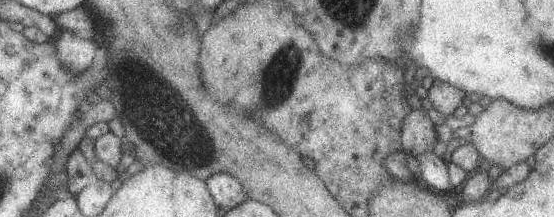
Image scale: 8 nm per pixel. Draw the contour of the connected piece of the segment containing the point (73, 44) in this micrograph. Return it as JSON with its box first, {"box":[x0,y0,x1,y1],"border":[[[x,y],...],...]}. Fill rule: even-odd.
{"box":[56,29,103,75],"border":[[[68,29],[60,32],[60,36],[56,40],[58,49],[58,57],[62,61],[62,65],[74,73],[74,75],[82,75],[84,71],[88,71],[94,65],[94,57],[96,57],[96,49],[103,47],[98,43],[98,37],[93,39],[84,39]]]}

